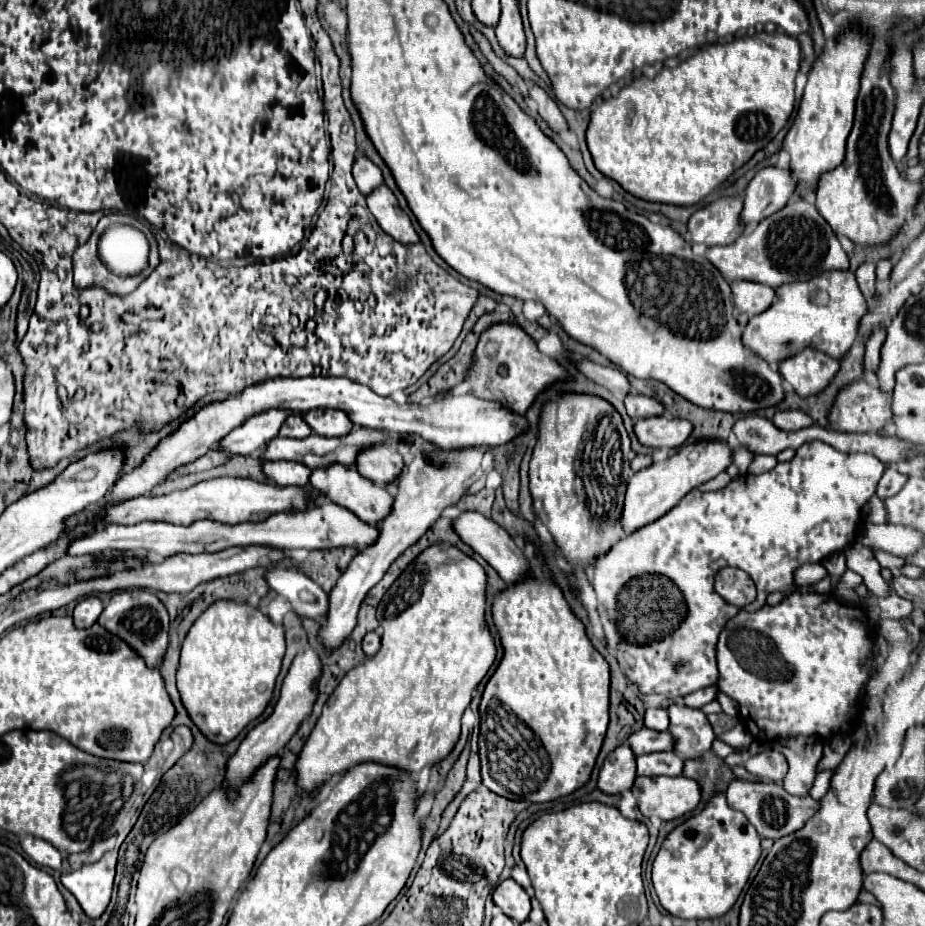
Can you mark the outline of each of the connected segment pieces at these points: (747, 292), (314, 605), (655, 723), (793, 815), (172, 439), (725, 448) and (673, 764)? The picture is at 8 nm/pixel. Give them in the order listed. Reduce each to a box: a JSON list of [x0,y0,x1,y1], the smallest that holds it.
[[732,281,774,317],[266,567,328,621],[644,709,668,731],[726,781,818,839],[102,377,530,503],[622,441,734,531],[636,751,684,777]]

